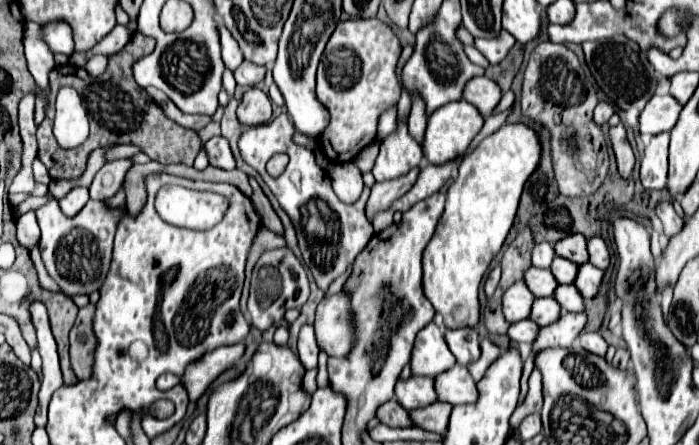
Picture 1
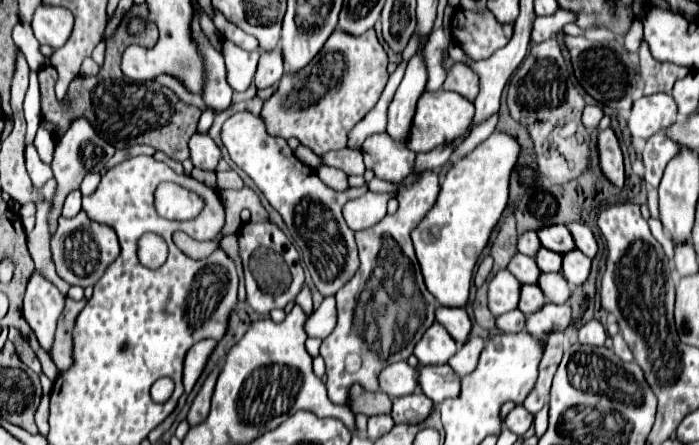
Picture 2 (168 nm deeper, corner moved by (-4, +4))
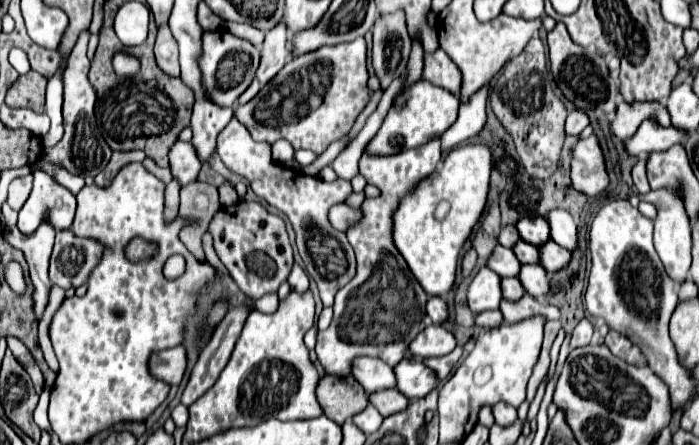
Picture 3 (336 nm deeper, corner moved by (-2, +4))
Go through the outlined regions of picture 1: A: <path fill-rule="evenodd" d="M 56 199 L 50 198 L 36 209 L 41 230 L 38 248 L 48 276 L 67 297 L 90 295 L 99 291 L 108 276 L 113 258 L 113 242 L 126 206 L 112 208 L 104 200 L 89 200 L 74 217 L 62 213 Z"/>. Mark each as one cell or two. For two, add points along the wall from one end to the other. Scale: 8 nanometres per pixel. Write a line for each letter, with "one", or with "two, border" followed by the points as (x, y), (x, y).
A: one

